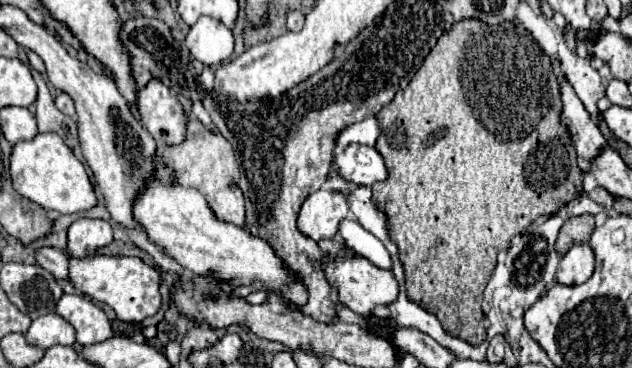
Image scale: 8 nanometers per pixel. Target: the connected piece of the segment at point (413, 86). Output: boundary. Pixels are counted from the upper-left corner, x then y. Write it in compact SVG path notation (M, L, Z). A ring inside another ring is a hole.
M462 20L452 26L452 30L444 32L438 40L438 44L430 50L420 70L414 74L414 78L408 82L406 90L398 90L394 100L384 106L378 112L378 124L380 124L380 136L376 142L376 150L384 156L388 178L384 182L376 182L372 186L372 200L380 212L388 216L388 234L392 242L398 246L400 262L404 266L406 276L406 294L410 302L420 304L424 310L432 312L444 326L444 330L450 336L462 338L464 342L478 346L486 340L486 328L484 328L484 314L480 310L482 292L492 276L492 270L496 266L496 256L500 250L510 246L510 240L522 232L538 218L538 216L550 216L566 202L578 198L582 194L582 178L584 172L576 164L576 150L572 144L572 138L568 136L568 130L560 124L560 90L556 84L556 76L552 72L552 64L548 54L536 44L532 34L524 30L524 26L516 24L500 24L500 26L488 26L480 20Z

